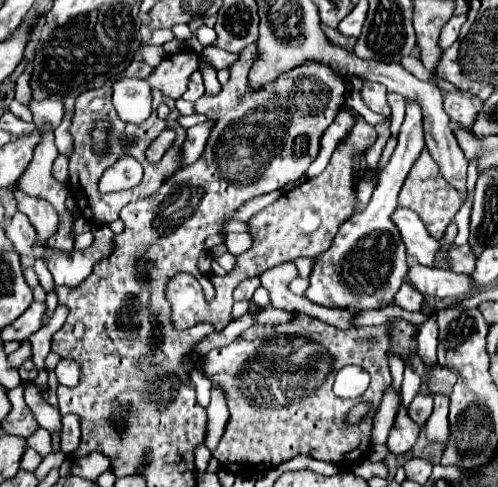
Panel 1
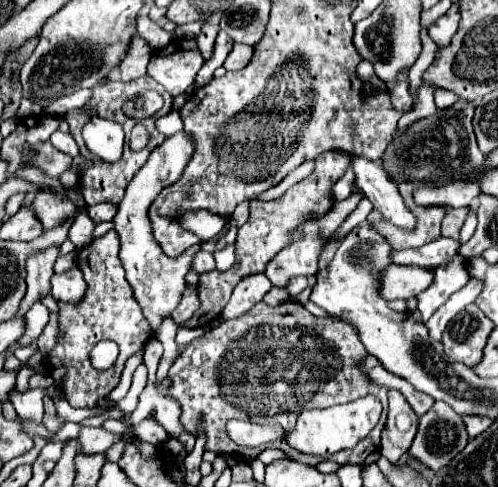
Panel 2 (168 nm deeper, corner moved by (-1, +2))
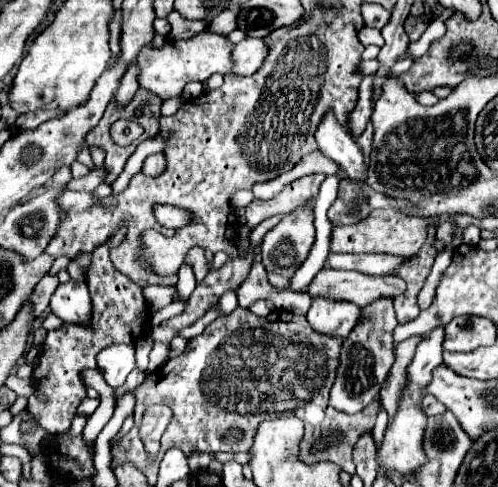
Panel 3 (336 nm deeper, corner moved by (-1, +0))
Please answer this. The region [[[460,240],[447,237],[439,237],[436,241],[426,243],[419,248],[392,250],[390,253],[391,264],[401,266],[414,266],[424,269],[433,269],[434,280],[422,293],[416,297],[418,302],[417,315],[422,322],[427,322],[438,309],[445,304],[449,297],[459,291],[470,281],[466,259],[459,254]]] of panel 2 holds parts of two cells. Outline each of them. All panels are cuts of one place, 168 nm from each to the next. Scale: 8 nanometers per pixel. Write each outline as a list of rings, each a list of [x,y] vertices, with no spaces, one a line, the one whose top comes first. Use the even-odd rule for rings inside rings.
[[[441,236],[436,241],[419,248],[392,250],[390,260],[393,265],[424,269],[439,268],[439,265],[450,264],[454,256],[459,253],[460,245],[460,240]]]
[[[456,254],[450,264],[434,268],[434,280],[422,293],[416,297],[418,302],[417,315],[422,322],[427,322],[449,297],[459,291],[470,281],[466,259]]]

